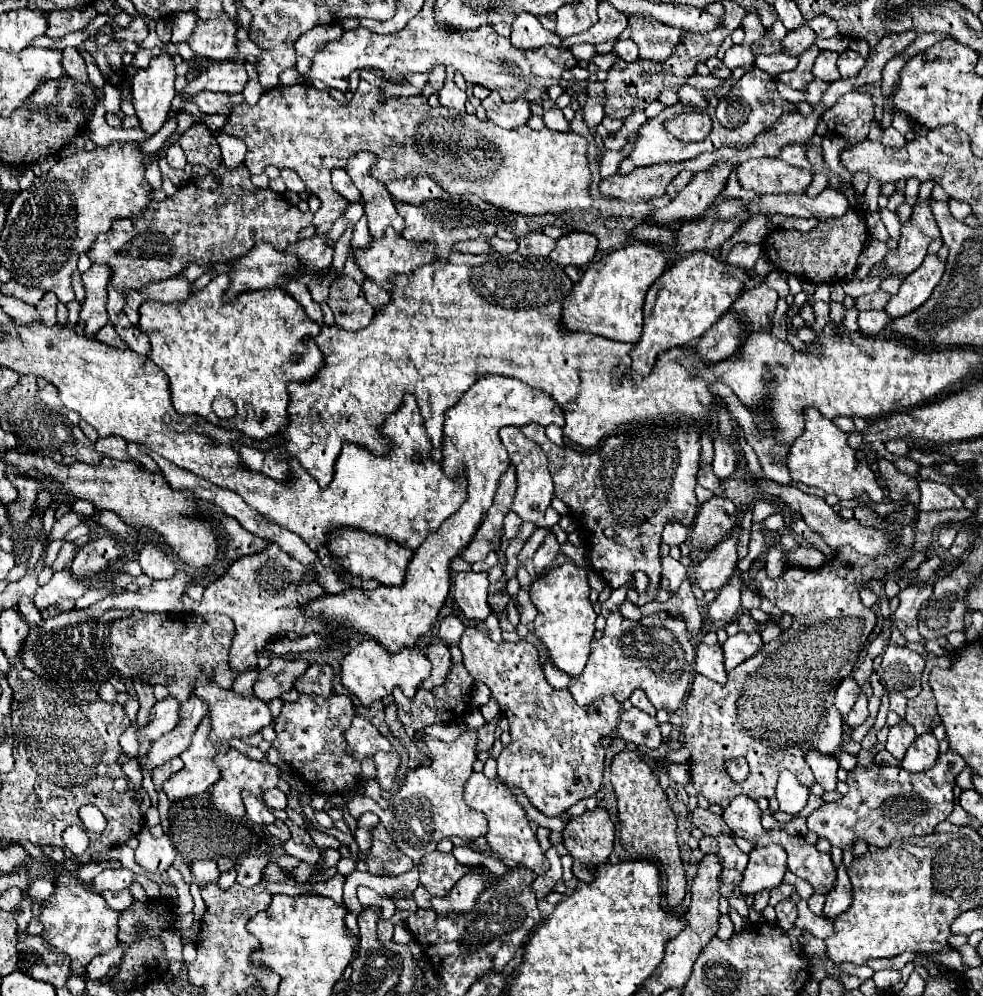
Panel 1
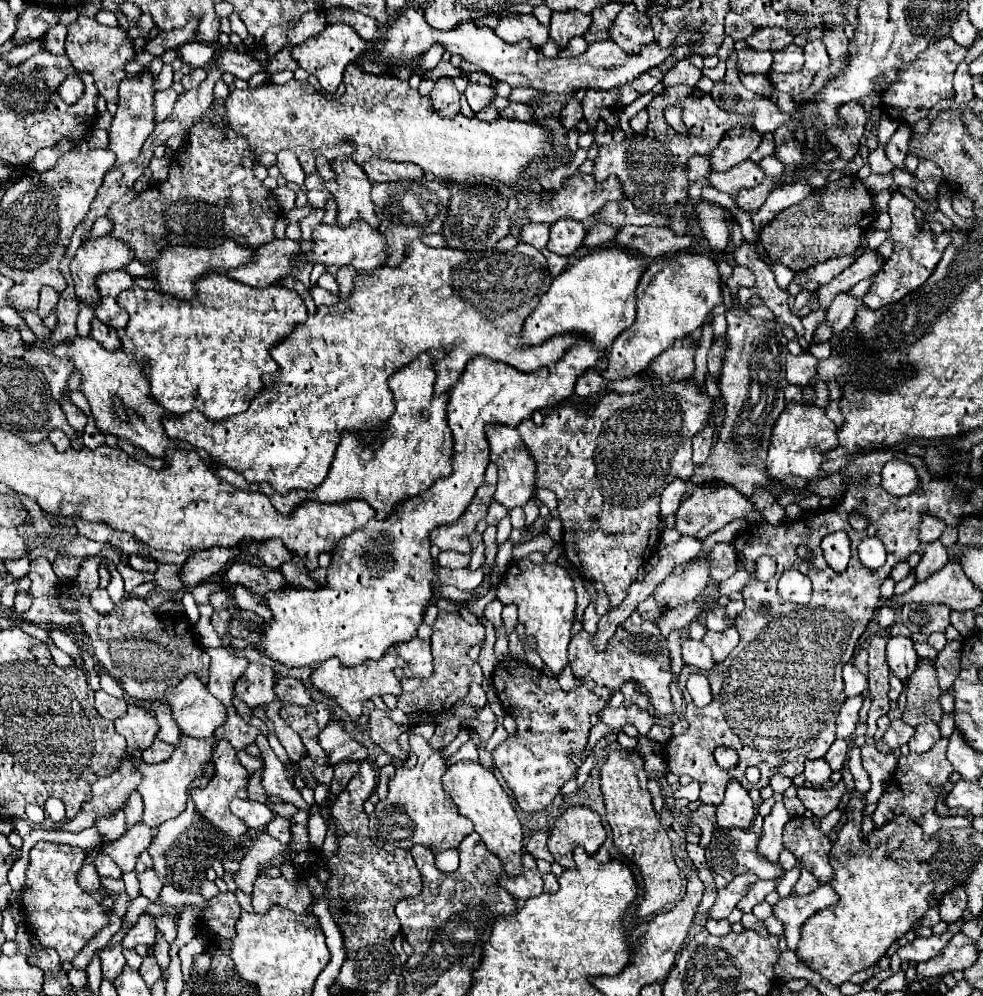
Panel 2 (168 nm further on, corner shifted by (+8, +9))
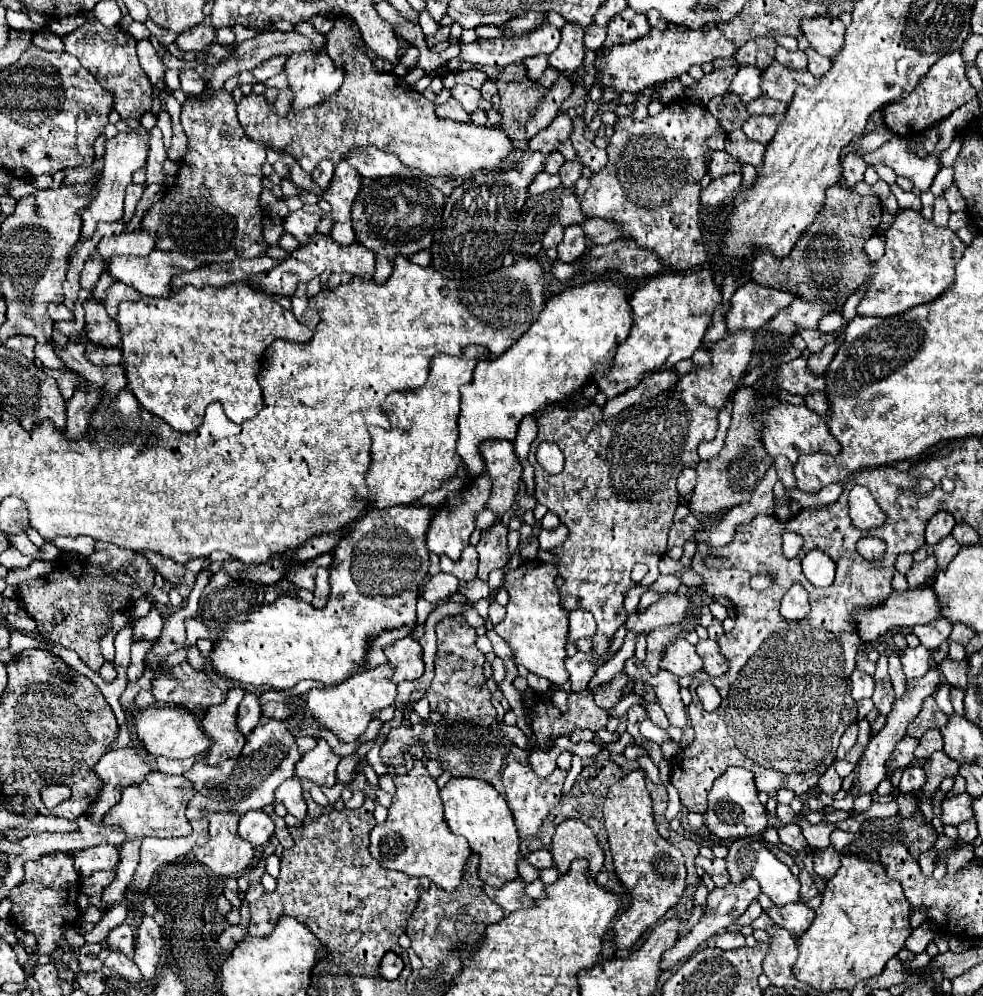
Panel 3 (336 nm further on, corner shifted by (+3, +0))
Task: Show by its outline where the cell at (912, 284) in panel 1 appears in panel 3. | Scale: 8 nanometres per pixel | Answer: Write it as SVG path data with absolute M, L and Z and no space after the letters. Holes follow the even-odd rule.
M899 210L893 226L885 232L885 240L885 254L875 262L875 274L857 306L859 316L887 318L943 296L953 286L955 264L967 248L953 230L935 226L915 210Z

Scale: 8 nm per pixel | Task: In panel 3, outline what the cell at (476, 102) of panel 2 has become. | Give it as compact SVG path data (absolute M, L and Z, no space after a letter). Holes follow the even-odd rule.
M455 86L455 88L451 88L451 98L461 102L463 110L471 114L477 110L477 102L481 98L481 92L471 88L471 86Z

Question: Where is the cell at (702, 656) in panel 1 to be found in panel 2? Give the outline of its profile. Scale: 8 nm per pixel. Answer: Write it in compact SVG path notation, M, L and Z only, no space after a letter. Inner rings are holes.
M690 637L682 641L682 659L684 659L684 663L694 665L702 671L708 671L716 665L710 649L702 641L694 641Z

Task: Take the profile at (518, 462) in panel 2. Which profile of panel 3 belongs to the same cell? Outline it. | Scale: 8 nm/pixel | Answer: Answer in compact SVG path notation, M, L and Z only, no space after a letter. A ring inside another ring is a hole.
M485 440L479 444L479 452L485 462L485 474L493 484L487 508L501 516L515 500L523 466L515 454L513 444L507 440Z

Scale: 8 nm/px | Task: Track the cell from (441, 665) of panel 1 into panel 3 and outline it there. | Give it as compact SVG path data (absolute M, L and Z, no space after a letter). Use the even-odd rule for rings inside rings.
M413 638L397 640L395 646L383 650L387 656L387 662L395 668L393 682L399 684L403 680L417 680L423 676L425 664L423 664L423 650L421 644Z

